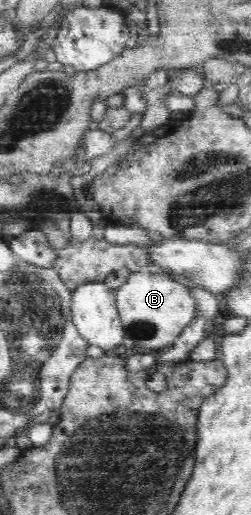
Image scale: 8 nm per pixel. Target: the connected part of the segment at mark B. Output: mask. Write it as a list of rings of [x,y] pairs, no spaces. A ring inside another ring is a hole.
[[[143,269],[130,272],[126,282],[113,290],[116,295],[116,308],[124,325],[126,337],[131,337],[137,353],[165,348],[174,343],[186,325],[199,315],[199,302],[187,287],[181,287],[171,274],[153,274]]]

